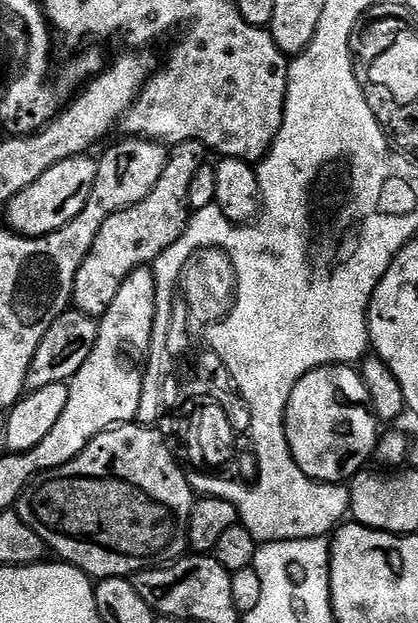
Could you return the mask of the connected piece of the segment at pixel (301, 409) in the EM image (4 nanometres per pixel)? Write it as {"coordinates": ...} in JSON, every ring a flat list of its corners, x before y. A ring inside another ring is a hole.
{"coordinates":[[332,365,305,373,289,393,285,433,301,473,317,483,342,484,364,470,367,458,369,461,375,454,381,424,371,411,358,370,351,365]]}

